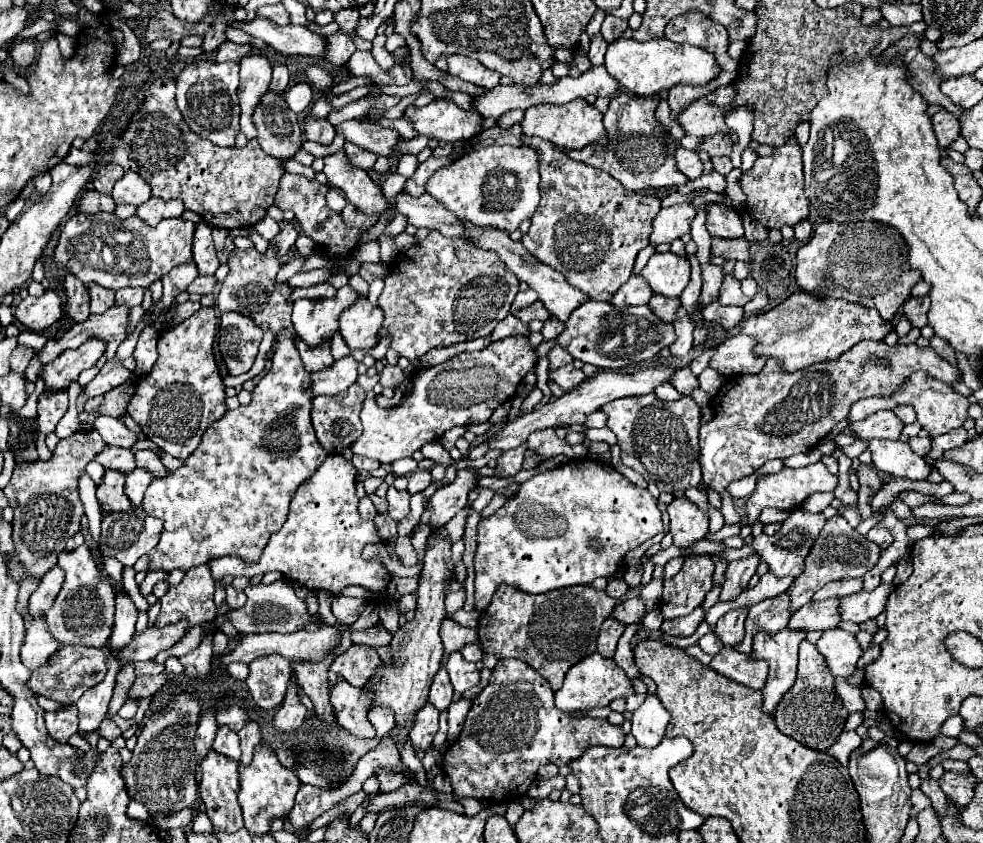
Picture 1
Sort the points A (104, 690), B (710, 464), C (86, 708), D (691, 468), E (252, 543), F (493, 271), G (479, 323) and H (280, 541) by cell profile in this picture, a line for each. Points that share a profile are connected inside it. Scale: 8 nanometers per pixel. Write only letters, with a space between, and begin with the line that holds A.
A C
B
D
E
F G
H

